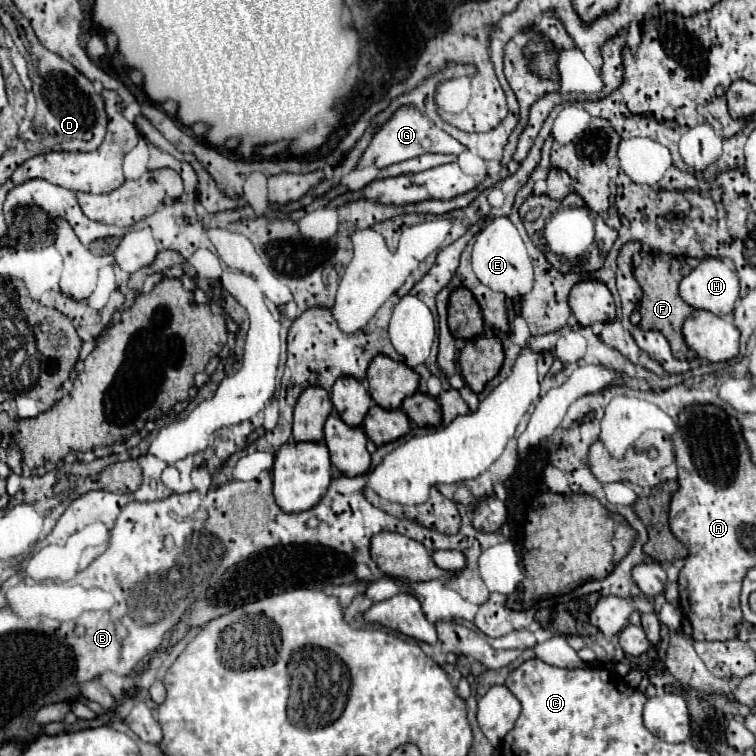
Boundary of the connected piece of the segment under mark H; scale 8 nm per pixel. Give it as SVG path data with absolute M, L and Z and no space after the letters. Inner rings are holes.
M703 258L701 264L681 280L681 298L691 308L729 316L739 298L739 278L719 258Z

